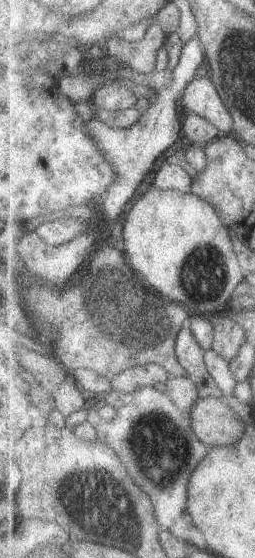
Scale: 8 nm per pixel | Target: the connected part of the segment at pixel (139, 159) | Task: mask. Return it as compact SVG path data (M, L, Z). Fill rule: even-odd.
M200 37L185 42L181 62L173 71L172 85L159 91L158 103L154 103L134 127L114 128L97 118L88 122L90 133L96 139L100 151L106 153L106 157L114 163L116 173L118 173L118 181L114 181L114 185L108 189L108 193L99 204L110 223L124 214L126 205L132 201L132 197L136 197L140 185L144 183L146 175L156 167L158 159L182 137L184 125L182 126L178 113L180 113L180 107L184 107L184 93L190 87L190 83L196 80L196 73L198 73L198 68L204 65L204 59L206 59L206 49Z

